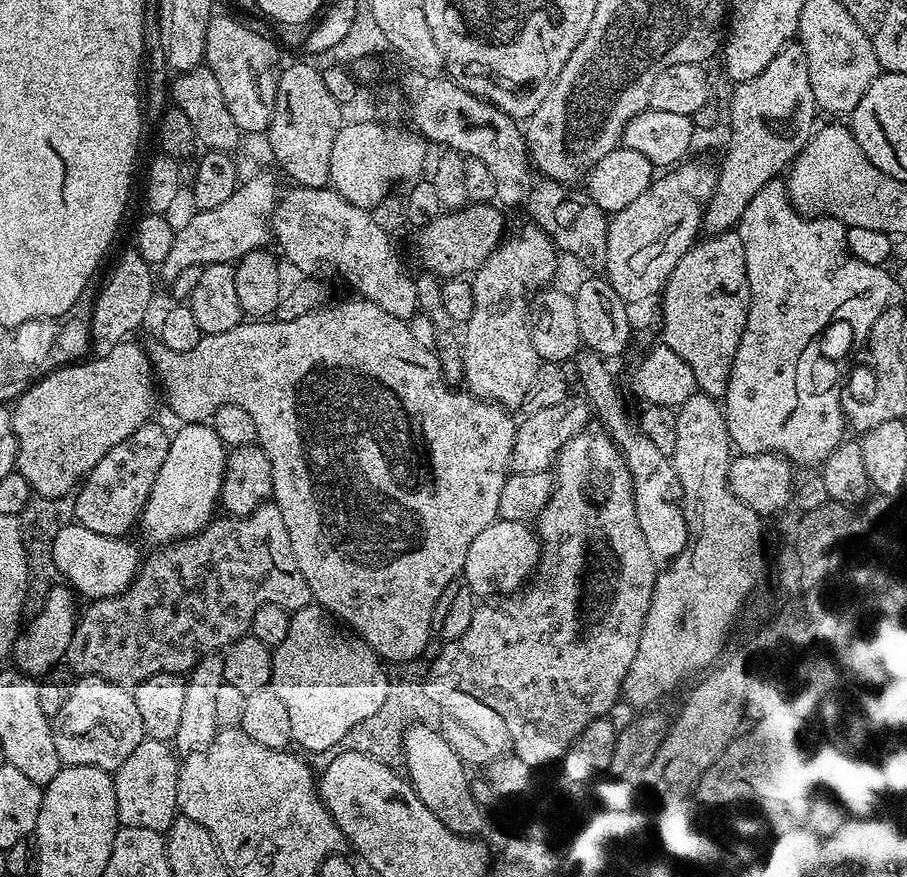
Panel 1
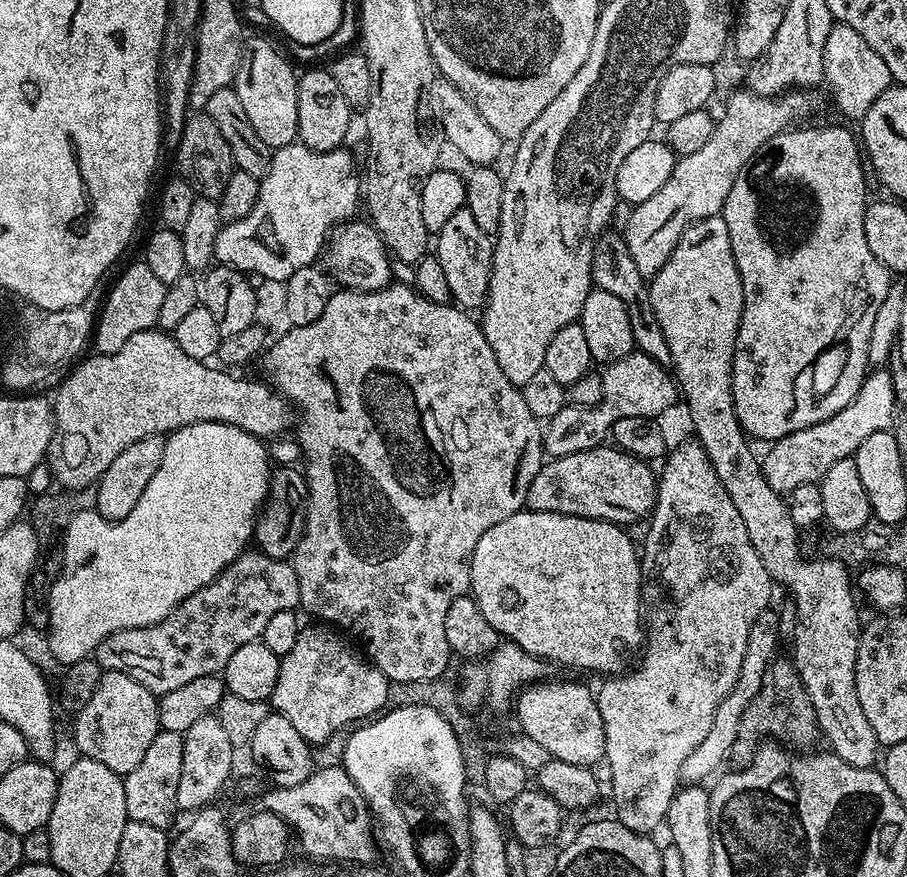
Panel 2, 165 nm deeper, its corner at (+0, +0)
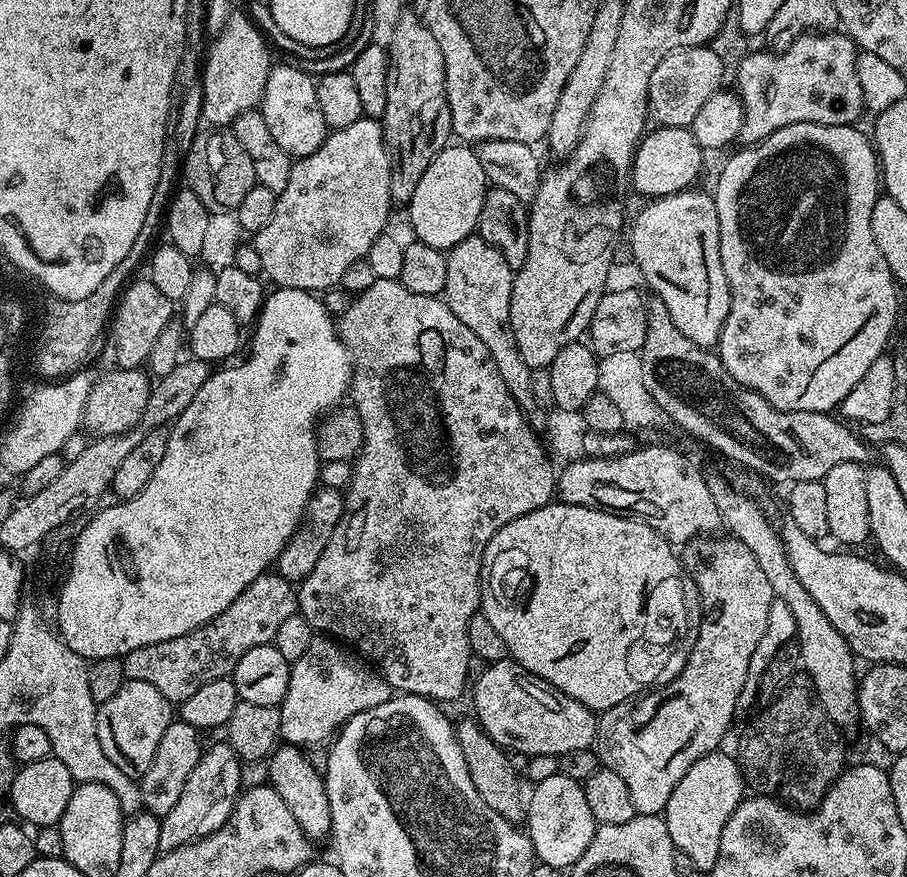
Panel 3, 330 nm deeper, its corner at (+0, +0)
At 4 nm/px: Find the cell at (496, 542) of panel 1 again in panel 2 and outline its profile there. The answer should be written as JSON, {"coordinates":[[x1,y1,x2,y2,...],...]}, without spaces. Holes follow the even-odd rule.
{"coordinates":[[516,512,506,522,498,522,498,526,490,526,482,538,478,538,478,546,474,546,472,555,472,587,470,595,475,600,478,610,486,617,486,622,494,626,505,641,522,646,531,656,547,660,553,665,561,664,564,668,577,668,580,672,608,672,604,674,620,674,625,671,624,663,632,651,639,649,646,639,646,624,640,620,640,580,642,581,642,556,638,544,627,536,625,529,608,520,595,520,581,516,566,514,546,514,545,512]]}

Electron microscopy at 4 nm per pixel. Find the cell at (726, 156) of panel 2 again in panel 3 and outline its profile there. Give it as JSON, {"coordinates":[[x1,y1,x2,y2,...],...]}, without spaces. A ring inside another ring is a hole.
{"coordinates":[[817,31,797,38,785,52,749,51,734,74,735,91,744,107,739,143,747,146,770,138,782,126,798,122,855,125,866,109,858,83,855,42,843,31]]}

